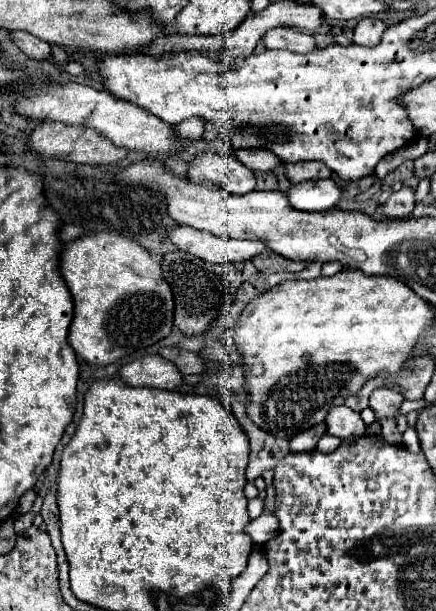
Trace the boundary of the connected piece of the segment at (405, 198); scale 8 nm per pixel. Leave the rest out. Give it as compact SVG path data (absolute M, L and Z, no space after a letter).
M402 187L398 193L392 193L392 197L382 205L384 217L402 219L402 217L412 215L412 209L416 205L414 195L416 195L416 189L412 187Z

